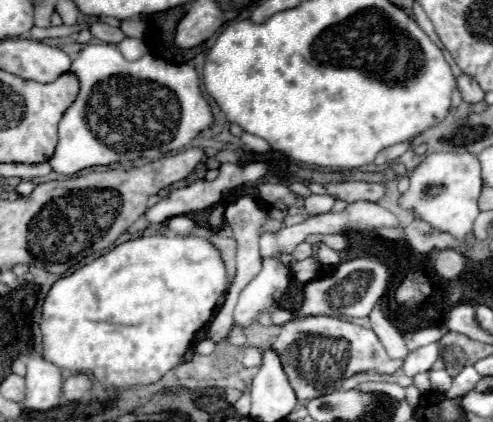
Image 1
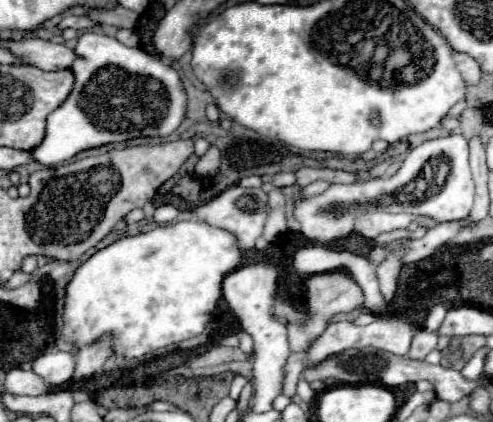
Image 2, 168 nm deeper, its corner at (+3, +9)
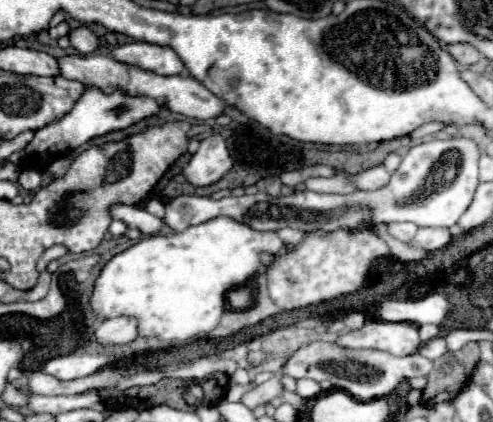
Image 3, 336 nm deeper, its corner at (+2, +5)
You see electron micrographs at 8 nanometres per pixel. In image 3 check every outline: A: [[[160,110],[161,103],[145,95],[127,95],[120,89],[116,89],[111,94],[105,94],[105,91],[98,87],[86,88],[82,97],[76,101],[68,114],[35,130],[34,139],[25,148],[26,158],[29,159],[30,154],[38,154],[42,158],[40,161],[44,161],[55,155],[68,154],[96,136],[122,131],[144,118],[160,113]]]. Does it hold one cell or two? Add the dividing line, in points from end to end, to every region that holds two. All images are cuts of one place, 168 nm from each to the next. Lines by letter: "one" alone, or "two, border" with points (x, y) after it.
A: one

